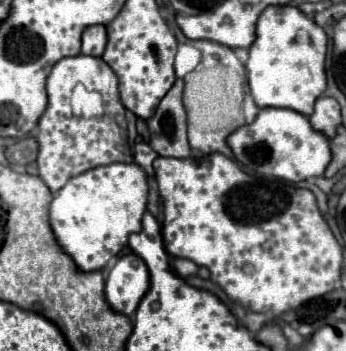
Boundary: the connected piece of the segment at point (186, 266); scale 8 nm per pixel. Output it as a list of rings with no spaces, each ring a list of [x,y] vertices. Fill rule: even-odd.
[[[176,258],[174,268],[176,268],[180,278],[188,278],[188,276],[194,276],[198,272],[198,266],[194,262],[190,262],[190,260],[184,260],[184,258]]]

